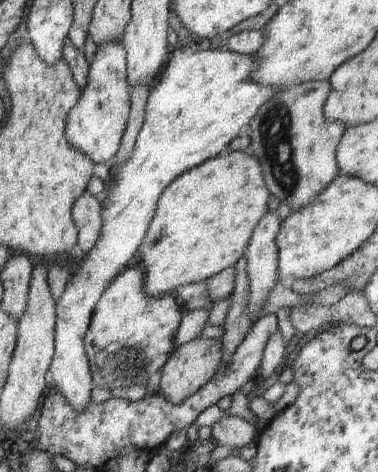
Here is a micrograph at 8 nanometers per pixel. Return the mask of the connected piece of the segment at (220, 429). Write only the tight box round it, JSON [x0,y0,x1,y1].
[211,414,258,448]

